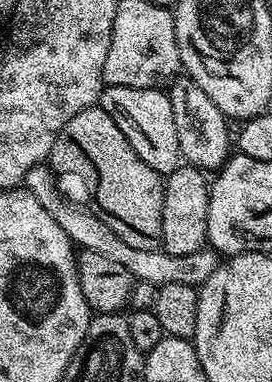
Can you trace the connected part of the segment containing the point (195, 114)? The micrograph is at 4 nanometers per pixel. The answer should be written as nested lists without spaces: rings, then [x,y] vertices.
[[[187,75],[175,77],[168,84],[167,92],[182,160],[192,168],[205,171],[220,169],[231,155],[231,131],[229,133],[227,129],[229,123],[225,114],[215,107],[207,93]]]

